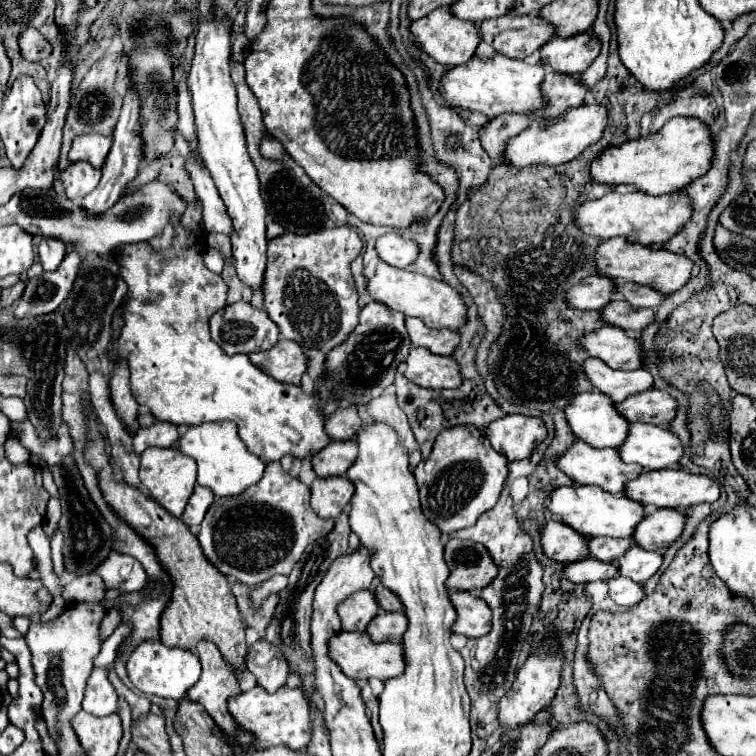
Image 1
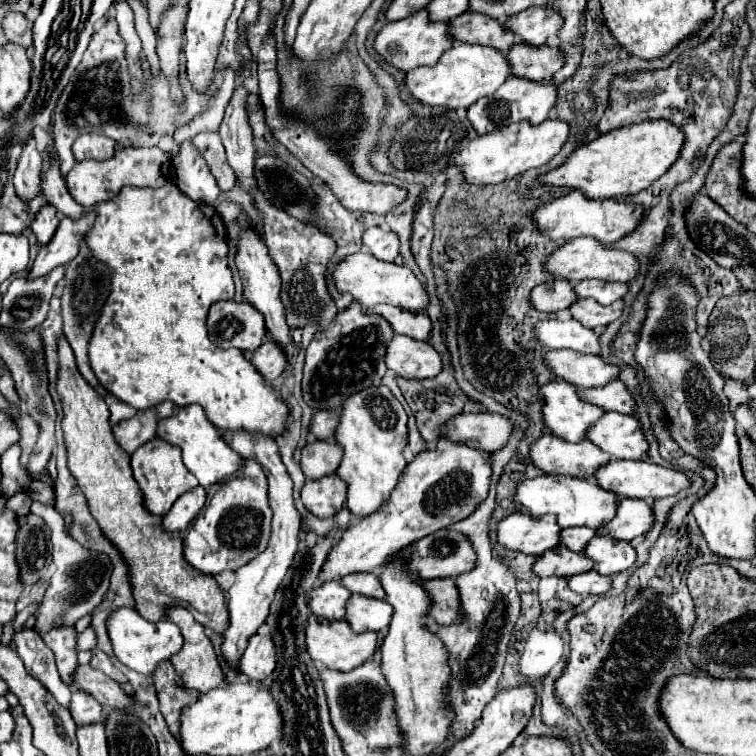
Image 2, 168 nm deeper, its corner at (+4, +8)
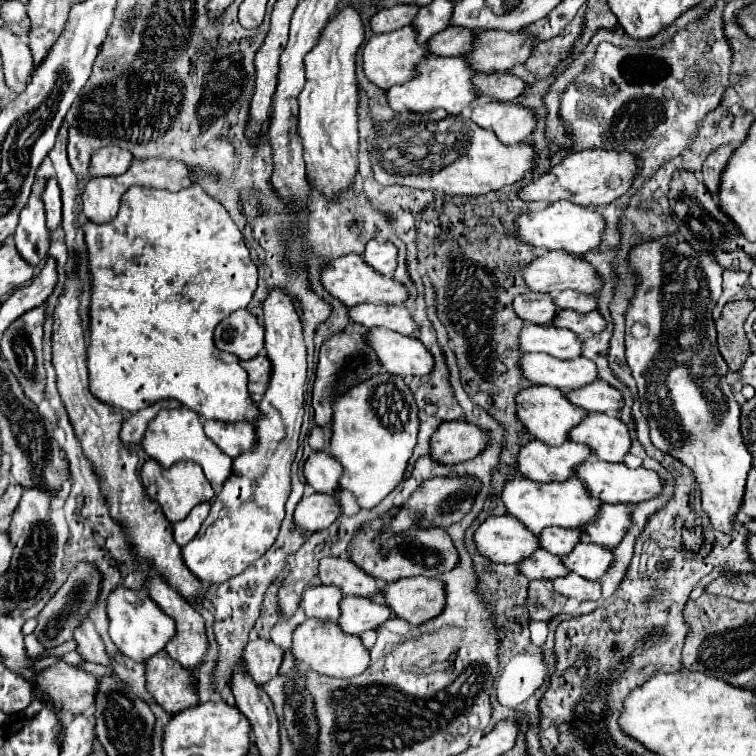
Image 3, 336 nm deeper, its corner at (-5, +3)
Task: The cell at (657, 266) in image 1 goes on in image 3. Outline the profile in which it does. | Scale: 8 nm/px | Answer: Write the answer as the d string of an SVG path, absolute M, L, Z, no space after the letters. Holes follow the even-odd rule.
M545 252L521 270L525 286L533 292L555 294L563 290L577 290L591 294L603 286L597 272L579 256L565 252Z

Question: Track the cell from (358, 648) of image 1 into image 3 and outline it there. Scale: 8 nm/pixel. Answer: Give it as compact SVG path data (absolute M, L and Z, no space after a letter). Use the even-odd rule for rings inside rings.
M307 618L303 624L299 624L293 630L293 642L289 652L295 660L309 666L311 670L321 672L325 676L335 676L335 678L349 678L349 676L363 674L369 666L369 652L357 636L341 632L337 624L321 622L313 618Z

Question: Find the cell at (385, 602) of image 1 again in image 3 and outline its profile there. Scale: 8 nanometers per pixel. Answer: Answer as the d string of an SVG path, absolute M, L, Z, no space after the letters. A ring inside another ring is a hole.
M323 558L319 564L319 578L323 584L337 586L343 594L371 598L379 592L377 580L347 558Z

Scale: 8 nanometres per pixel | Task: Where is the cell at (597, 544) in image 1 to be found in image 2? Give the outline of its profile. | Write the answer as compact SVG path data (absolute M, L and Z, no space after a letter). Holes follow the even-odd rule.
M572 527L572 529L562 529L560 533L560 541L562 545L566 545L570 551L582 553L584 547L588 545L588 541L596 537L596 531L588 529L588 527Z

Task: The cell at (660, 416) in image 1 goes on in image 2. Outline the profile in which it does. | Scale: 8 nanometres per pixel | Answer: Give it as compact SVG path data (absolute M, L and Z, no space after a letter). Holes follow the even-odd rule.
M618 379L614 383L608 383L606 387L580 389L580 397L606 411L618 411L618 413L626 413L626 415L636 413L636 399L628 391L628 387Z

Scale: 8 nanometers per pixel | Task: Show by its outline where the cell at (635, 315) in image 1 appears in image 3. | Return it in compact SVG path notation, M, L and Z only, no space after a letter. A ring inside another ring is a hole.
M559 310L557 316L553 318L553 326L567 328L567 330L575 332L577 336L585 338L585 336L599 334L605 328L605 320L601 318L601 314L597 310L587 312L587 314L579 314L573 310Z

